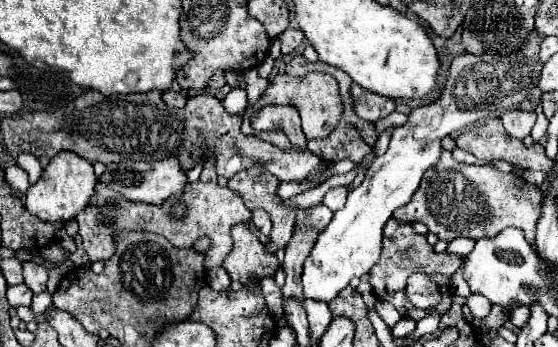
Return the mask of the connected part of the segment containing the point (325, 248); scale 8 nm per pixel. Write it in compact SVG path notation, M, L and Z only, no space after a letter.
M531 33L527 43L515 55L483 55L473 57L469 53L459 55L451 63L443 95L439 101L419 107L409 113L409 121L393 131L389 149L383 157L375 157L365 173L363 183L349 193L345 209L337 211L319 235L311 255L303 267L303 297L315 301L333 301L353 277L363 277L379 261L383 225L389 221L397 207L403 207L417 191L423 173L439 161L441 139L467 123L475 123L485 117L495 117L505 109L515 107L537 87L541 63L539 63L539 33Z

